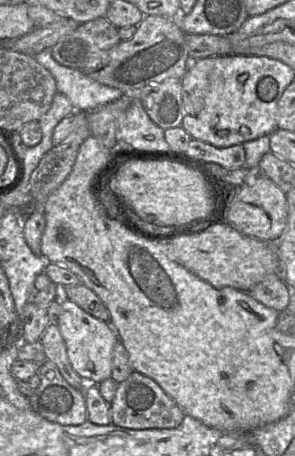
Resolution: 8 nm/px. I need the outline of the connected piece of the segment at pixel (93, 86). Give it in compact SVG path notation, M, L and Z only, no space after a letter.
M45 49L34 57L52 74L56 81L57 92L67 96L75 111L91 111L125 94L118 88L91 79L83 70L61 65L53 58L50 49Z

